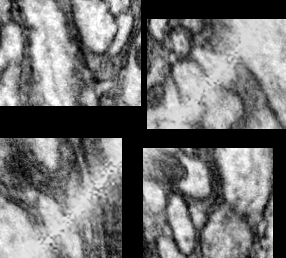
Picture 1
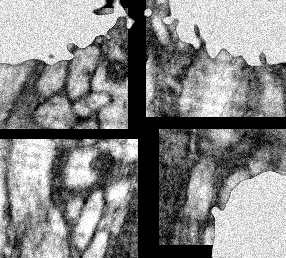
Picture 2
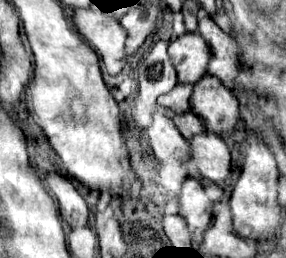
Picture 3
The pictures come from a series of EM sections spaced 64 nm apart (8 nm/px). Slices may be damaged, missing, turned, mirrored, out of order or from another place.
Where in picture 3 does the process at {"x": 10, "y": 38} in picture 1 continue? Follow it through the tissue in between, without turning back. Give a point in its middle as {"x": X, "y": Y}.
{"x": 3, "y": 15}

